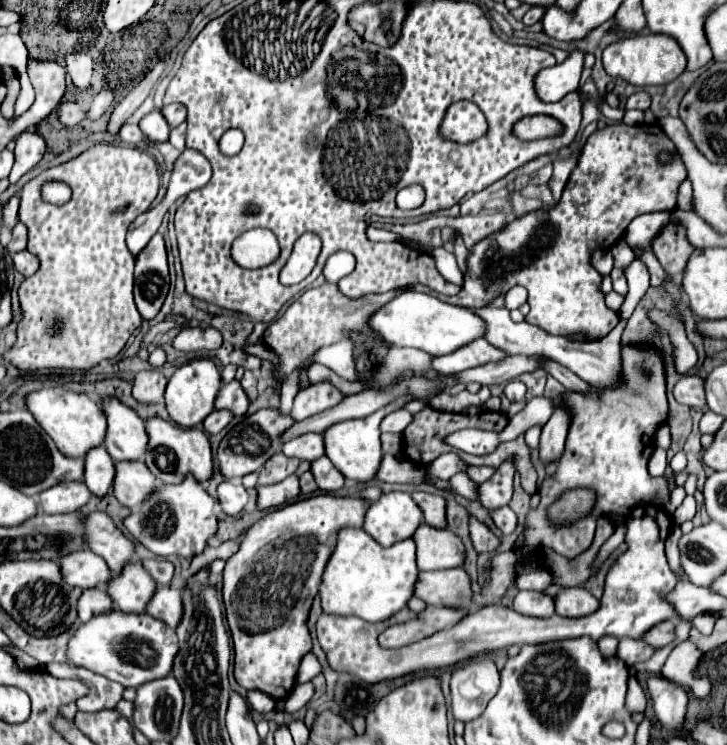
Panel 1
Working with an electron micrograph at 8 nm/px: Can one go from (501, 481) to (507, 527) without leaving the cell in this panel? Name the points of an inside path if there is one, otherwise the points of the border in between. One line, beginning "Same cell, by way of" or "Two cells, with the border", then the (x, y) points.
Two cells, with the border (491, 511), (499, 510), (504, 506), (508, 506)

